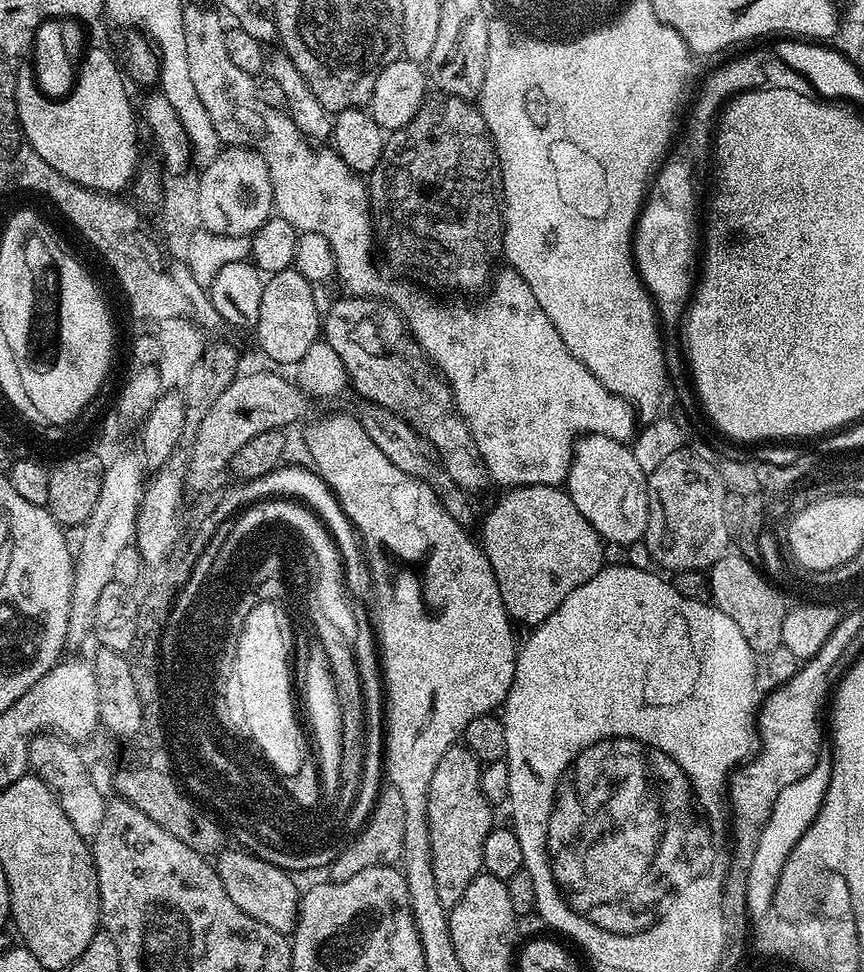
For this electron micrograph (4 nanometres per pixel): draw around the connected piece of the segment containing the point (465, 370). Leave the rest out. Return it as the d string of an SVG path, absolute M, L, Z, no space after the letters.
M185 3L184 13L182 14L182 30L186 34L186 62L190 62L190 78L194 82L194 90L198 90L198 98L202 98L202 106L206 106L206 114L210 114L210 123L214 126L214 134L218 134L221 145L251 148L265 160L266 169L269 171L270 182L273 186L275 215L285 219L290 226L296 228L297 233L313 232L314 234L324 235L326 242L330 242L330 250L334 250L336 276L338 280L344 283L343 291L345 293L354 296L379 298L391 304L400 313L400 317L404 319L404 323L408 326L408 331L416 339L417 346L432 361L436 371L443 376L445 382L448 384L448 389L452 391L452 397L456 403L456 411L460 413L460 417L466 422L466 426L478 446L478 454L482 454L484 464L488 467L489 477L495 483L497 480L498 483L504 484L503 487L505 489L521 488L522 486L560 486L568 479L568 471L572 465L572 450L575 448L576 441L579 437L591 434L593 436L614 438L621 442L631 441L638 431L638 413L636 409L618 394L606 390L606 386L602 386L602 382L598 382L598 378L594 378L594 374L590 374L590 370L586 370L583 362L578 358L574 358L574 354L570 354L566 342L562 342L562 334L558 334L554 322L550 322L550 318L546 318L546 310L542 310L542 306L538 306L538 298L534 298L534 290L530 290L530 286L526 286L526 278L522 278L522 274L518 274L511 266L504 266L501 272L499 269L491 277L490 287L487 289L487 292L489 291L488 296L481 295L479 297L481 300L477 304L467 304L464 301L467 299L464 298L440 298L444 300L435 300L432 297L435 295L431 291L425 290L423 287L417 286L407 279L395 278L396 280L387 280L380 273L380 268L376 265L375 258L372 257L374 229L372 227L372 208L368 205L367 183L331 147L317 146L307 136L304 136L298 126L291 120L287 111L274 109L274 107L264 101L261 85L257 83L253 76L246 74L246 70L238 70L238 66L234 66L230 54L226 54L226 38L224 37L226 24L220 21L221 13L215 7L213 8L207 8L204 4Z

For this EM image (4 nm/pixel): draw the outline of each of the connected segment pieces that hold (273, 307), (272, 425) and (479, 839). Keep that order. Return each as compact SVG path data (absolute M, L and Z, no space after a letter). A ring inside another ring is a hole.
M288 267L280 273L269 275L264 282L262 290L262 306L258 310L258 322L254 329L256 335L255 342L258 348L273 360L276 366L291 366L298 363L306 350L310 349L316 341L322 336L322 312L316 309L316 296L314 293L314 285L306 278L302 278L302 274L298 274L295 267Z
M273 370L246 374L245 376L237 375L226 386L226 390L218 395L214 406L207 411L202 426L198 428L197 436L190 440L190 448L200 448L200 456L204 456L204 466L206 466L208 456L210 456L208 452L216 450L216 466L223 466L227 469L228 463L234 458L234 454L238 450L242 450L242 446L246 446L246 442L250 442L250 438L258 438L258 434L262 434L266 430L287 429L287 424L296 424L307 414L308 403L310 403L309 397L304 395L299 386L292 383L291 379L284 377L283 380L277 374L278 372Z
M453 746L442 754L442 762L438 762L434 778L430 778L428 821L434 882L438 882L438 898L442 898L442 906L449 910L464 897L466 886L470 886L475 876L481 875L483 846L494 827L494 808L482 794L480 785L481 767L481 761L469 748Z

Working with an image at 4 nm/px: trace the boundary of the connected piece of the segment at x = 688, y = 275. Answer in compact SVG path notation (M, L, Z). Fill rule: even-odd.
M744 50L739 54L733 55L731 58L725 60L723 63L717 65L712 71L704 77L699 83L699 87L695 91L694 99L691 102L690 107L687 109L686 119L682 124L682 135L675 141L674 147L669 151L668 155L664 157L658 171L653 175L650 181L650 187L644 197L644 207L640 209L640 217L636 220L636 230L632 233L632 257L636 263L636 272L640 275L641 282L644 283L644 289L648 291L649 296L652 297L652 302L656 306L656 314L659 323L663 325L665 329L672 328L676 323L685 319L689 303L692 299L692 293L694 291L694 285L698 280L698 252L696 256L696 247L701 247L702 244L702 224L696 221L696 188L692 185L692 171L696 168L696 163L700 160L700 155L704 152L704 147L709 147L710 141L714 136L714 129L718 123L718 117L724 107L724 105L730 103L733 98L740 96L743 92L753 91L765 83L764 81L764 63L766 56L760 52L750 52L752 50Z

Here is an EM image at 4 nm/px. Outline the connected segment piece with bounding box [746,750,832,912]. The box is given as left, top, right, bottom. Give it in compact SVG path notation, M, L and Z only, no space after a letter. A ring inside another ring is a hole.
M821 751L818 762L814 762L814 770L806 774L806 778L798 778L774 802L774 810L770 810L770 818L766 822L766 830L762 830L762 838L758 842L758 850L754 850L754 862L750 862L748 881L746 882L746 906L748 912L764 912L764 908L772 908L775 887L778 886L779 874L786 865L786 858L797 845L798 840L810 830L814 818L822 810L822 802L826 798L826 790L832 777L832 753Z

